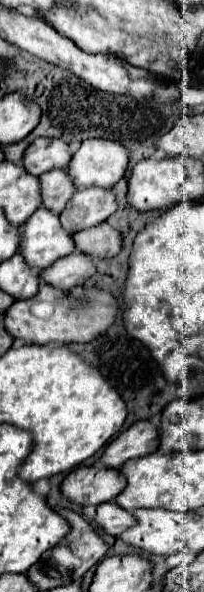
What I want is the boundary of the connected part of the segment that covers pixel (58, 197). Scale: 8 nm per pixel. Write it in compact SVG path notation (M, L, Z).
M50 170L38 176L38 180L40 180L42 206L54 214L60 214L64 204L76 190L70 176L64 170Z

